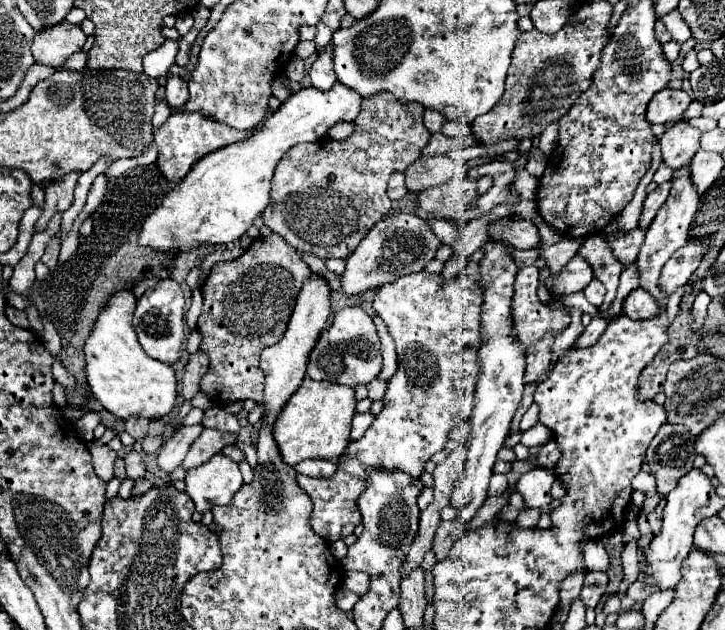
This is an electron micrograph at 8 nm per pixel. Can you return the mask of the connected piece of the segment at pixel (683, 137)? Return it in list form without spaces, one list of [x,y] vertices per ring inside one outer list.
[[[679,120],[671,128],[667,128],[661,136],[663,162],[673,170],[687,166],[699,150],[699,136],[701,132],[685,120]]]

